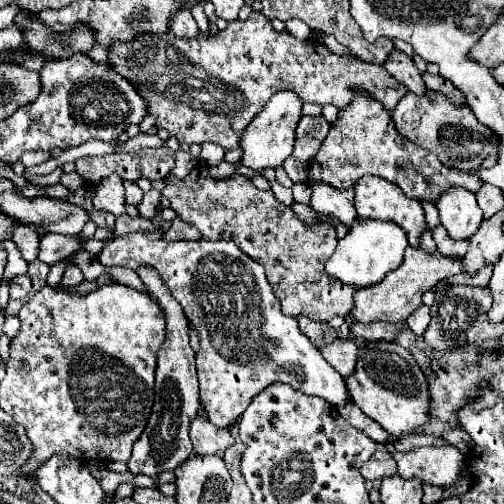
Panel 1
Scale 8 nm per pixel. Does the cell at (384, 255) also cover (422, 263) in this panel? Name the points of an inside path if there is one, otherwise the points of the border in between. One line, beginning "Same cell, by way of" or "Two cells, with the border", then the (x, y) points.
Two cells, with the border (358, 290), (360, 288), (372, 287), (372, 284), (379, 284), (390, 272), (396, 271), (396, 268), (402, 265), (404, 252), (409, 245)

